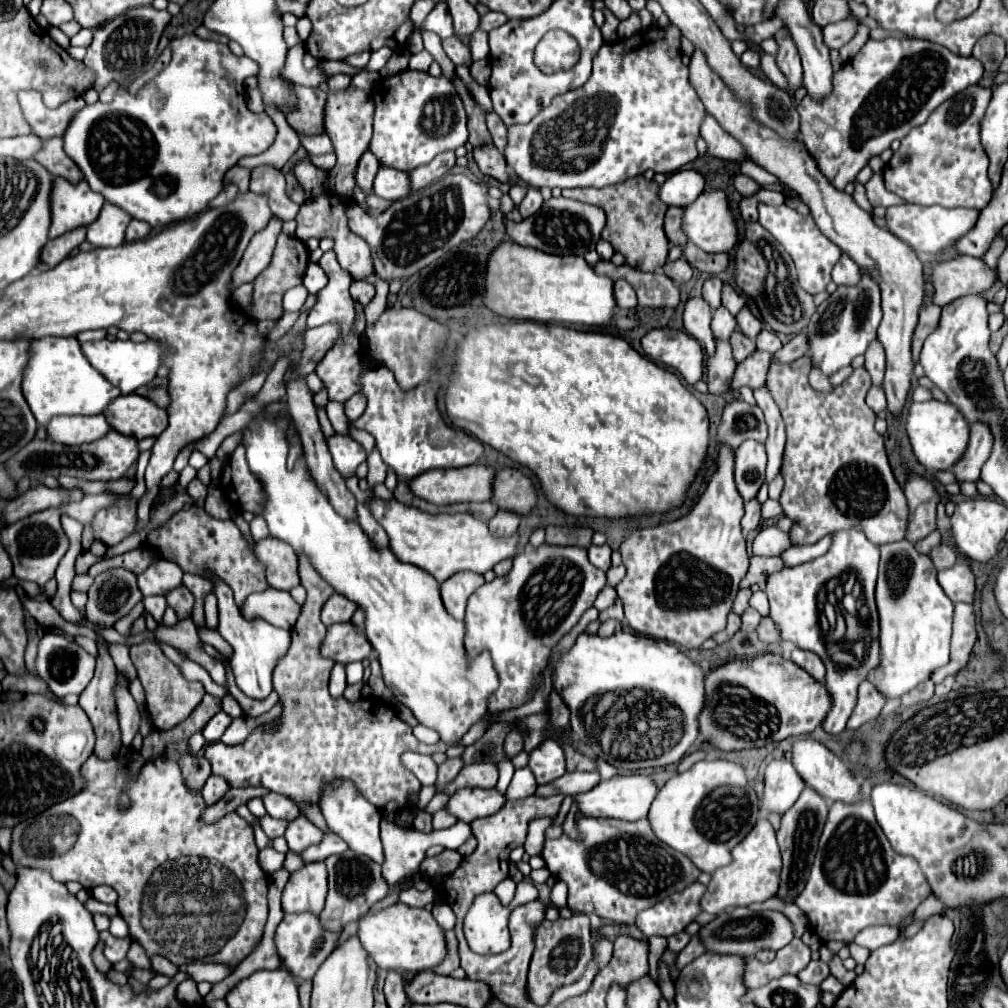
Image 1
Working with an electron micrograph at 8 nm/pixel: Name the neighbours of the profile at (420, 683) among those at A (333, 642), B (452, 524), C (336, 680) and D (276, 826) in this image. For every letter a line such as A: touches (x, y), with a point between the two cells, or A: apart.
A: touches (367, 640)
B: touches (413, 565)
C: apart
D: apart

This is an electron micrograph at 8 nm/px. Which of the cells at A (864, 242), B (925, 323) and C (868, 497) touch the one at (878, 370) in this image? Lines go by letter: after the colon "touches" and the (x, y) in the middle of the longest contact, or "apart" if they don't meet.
A: touches (884, 358)
B: apart
C: touches (869, 375)

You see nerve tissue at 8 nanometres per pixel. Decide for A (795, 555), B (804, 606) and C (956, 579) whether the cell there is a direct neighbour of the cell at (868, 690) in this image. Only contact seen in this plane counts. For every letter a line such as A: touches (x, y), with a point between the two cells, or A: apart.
A: apart
B: touches (855, 703)
C: apart

